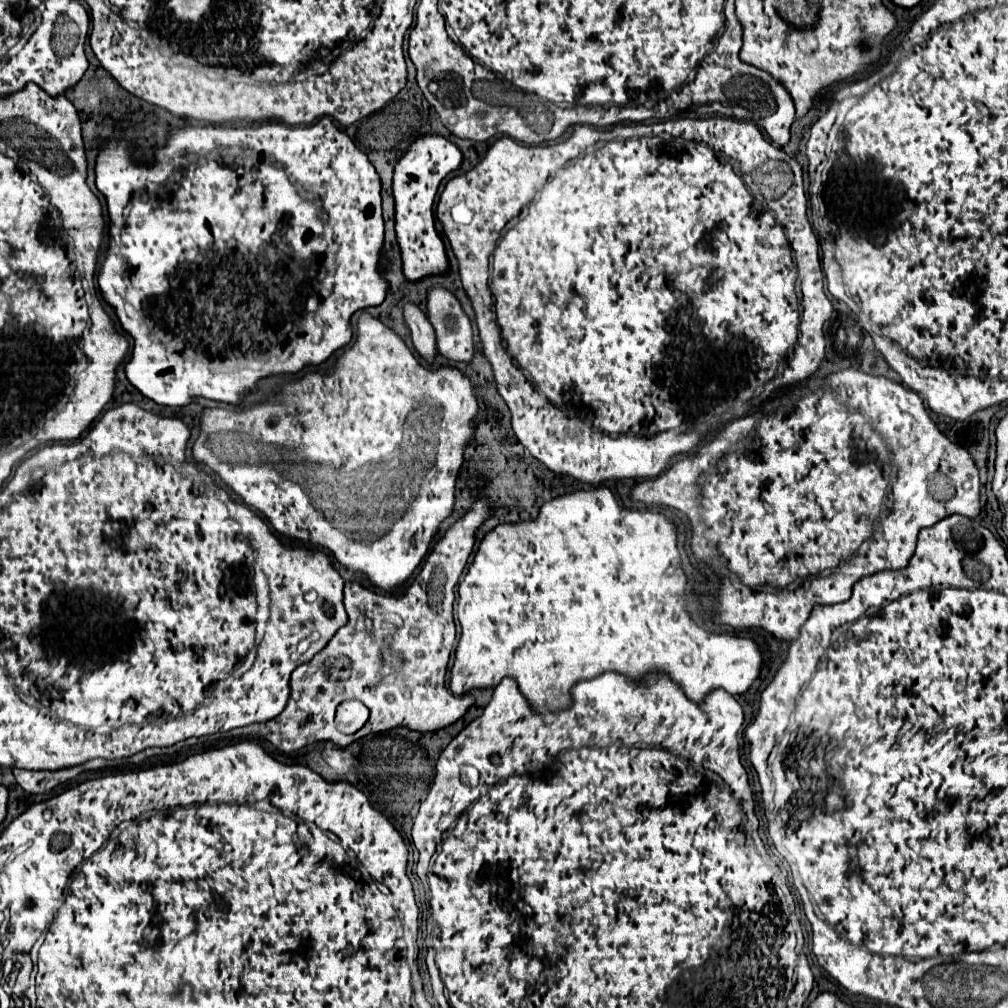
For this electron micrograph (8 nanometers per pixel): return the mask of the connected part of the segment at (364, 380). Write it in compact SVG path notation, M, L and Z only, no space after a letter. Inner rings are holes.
M361 314L359 324L357 324L357 342L343 352L343 356L337 362L337 368L331 374L309 372L305 376L313 376L313 384L309 382L309 386L289 388L289 394L283 394L281 402L279 402L279 398L269 400L247 412L243 408L239 408L239 410L221 410L221 408L205 410L203 418L201 418L201 434L193 446L193 456L197 462L203 462L213 472L217 472L221 476L221 480L235 494L239 494L245 500L247 506L259 510L279 534L285 534L287 538L299 540L303 544L311 544L315 548L327 548L339 564L347 566L353 572L365 574L377 588L387 590L387 592L395 590L397 586L407 582L411 578L411 574L415 572L415 568L423 562L423 558L429 550L429 544L439 530L439 524L453 512L455 480L457 480L457 472L463 464L463 450L465 450L469 438L473 436L473 418L477 416L475 390L473 390L469 378L463 372L459 372L457 368L451 368L451 366L439 368L439 370L423 368L415 360L411 350L405 346L405 342L391 328L387 328L381 320L373 318L371 314Z

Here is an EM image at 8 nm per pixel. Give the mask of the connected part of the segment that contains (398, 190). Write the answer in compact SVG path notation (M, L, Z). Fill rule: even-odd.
M425 134L419 136L411 142L411 146L403 152L403 156L395 162L395 172L393 172L393 196L395 196L395 238L401 248L401 258L403 258L403 274L409 282L417 282L425 276L445 276L449 270L449 260L445 254L445 244L435 230L435 218L433 218L433 200L437 194L437 188L441 180L453 172L459 170L463 164L463 154L461 150L449 142L443 136L437 134Z

